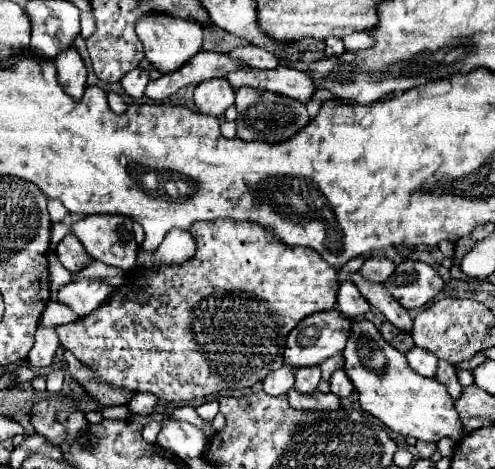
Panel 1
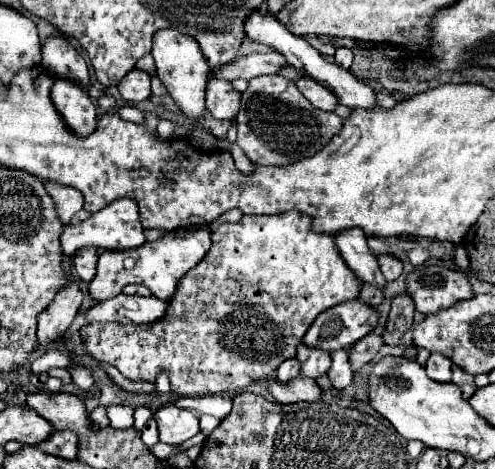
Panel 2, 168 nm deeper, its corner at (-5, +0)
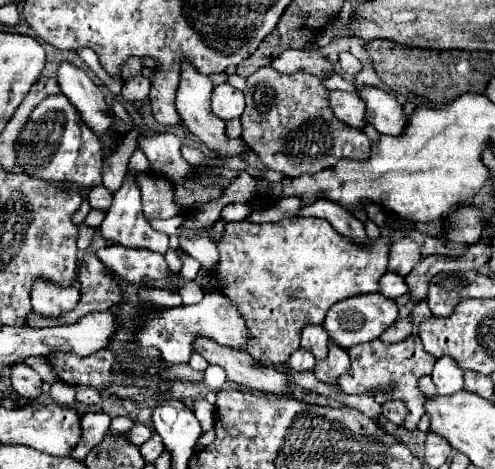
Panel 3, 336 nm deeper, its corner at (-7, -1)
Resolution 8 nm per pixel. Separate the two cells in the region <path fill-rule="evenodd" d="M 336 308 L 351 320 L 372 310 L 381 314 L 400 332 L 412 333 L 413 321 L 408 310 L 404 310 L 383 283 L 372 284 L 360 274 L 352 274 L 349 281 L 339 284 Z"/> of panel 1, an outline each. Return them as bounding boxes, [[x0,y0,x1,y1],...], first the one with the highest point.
[[349,274,413,333],[336,280,371,320]]

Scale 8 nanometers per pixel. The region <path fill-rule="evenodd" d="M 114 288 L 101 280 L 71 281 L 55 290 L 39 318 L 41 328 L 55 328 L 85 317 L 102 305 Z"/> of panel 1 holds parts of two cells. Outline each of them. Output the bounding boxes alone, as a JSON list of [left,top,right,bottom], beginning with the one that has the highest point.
[[53,278,113,317],[39,298,78,328]]

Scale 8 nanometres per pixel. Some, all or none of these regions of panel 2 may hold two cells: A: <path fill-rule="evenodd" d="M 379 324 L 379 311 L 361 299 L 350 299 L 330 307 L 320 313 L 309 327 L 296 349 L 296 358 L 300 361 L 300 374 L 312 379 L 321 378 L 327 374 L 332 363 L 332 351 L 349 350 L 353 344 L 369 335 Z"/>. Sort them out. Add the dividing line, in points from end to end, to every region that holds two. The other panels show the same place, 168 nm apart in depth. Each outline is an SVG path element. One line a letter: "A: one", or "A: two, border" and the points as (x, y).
A: two, border (303, 341), (307, 345), (316, 345), (326, 350), (329, 354)

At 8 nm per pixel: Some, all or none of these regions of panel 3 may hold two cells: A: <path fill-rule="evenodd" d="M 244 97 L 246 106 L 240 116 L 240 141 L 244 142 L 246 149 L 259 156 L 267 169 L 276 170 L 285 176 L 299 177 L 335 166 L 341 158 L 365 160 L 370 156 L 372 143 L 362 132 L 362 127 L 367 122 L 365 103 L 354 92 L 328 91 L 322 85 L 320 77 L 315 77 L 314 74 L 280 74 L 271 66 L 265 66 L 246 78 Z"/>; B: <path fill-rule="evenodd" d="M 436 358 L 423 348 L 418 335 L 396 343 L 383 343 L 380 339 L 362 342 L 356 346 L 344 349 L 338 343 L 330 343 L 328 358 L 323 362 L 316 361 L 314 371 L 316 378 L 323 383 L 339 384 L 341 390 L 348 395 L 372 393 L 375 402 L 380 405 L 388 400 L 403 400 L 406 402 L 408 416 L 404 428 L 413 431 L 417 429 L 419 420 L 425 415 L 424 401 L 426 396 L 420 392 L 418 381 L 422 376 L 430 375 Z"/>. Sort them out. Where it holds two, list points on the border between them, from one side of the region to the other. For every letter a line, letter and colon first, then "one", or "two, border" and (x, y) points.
A: two, border (328, 91), (326, 99), (332, 112), (347, 125), (361, 129)
B: two, border (347, 349), (350, 367), (336, 382)

